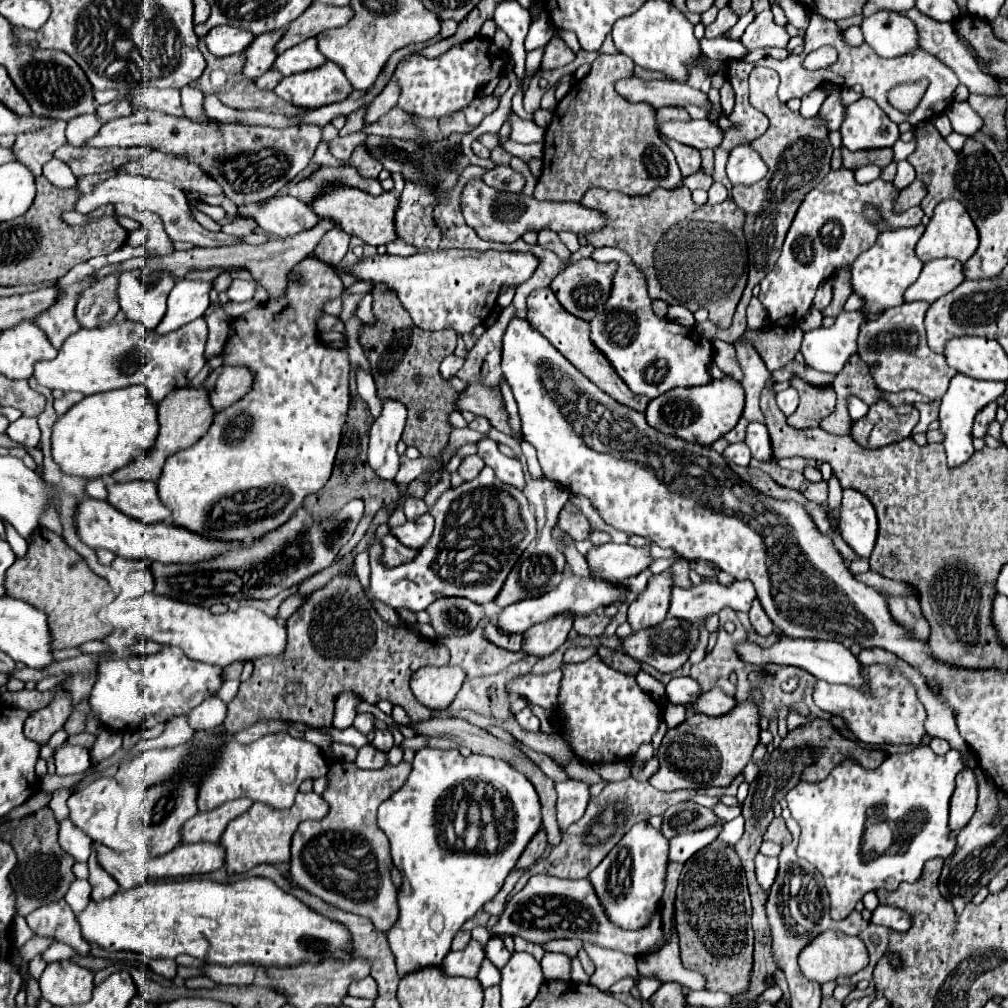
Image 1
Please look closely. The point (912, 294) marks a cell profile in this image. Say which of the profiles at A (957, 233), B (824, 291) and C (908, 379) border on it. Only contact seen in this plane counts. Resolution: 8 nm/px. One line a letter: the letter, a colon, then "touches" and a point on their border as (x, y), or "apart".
A: touches (944, 257)
B: apart
C: touches (917, 301)

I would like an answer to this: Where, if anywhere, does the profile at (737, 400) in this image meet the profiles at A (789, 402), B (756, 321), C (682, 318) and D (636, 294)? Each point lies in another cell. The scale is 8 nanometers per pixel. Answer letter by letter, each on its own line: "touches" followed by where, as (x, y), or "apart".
A: apart
B: apart
C: apart
D: touches (683, 387)

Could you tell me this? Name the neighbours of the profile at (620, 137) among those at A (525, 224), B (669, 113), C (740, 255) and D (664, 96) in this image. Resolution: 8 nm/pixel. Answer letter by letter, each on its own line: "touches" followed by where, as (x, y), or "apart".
A: touches (555, 201)
B: touches (655, 120)
C: touches (626, 193)
D: touches (628, 99)

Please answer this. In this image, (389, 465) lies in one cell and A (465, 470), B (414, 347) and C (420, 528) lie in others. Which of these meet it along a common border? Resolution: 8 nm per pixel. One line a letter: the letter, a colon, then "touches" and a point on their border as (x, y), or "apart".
A: apart
B: touches (406, 413)
C: apart

